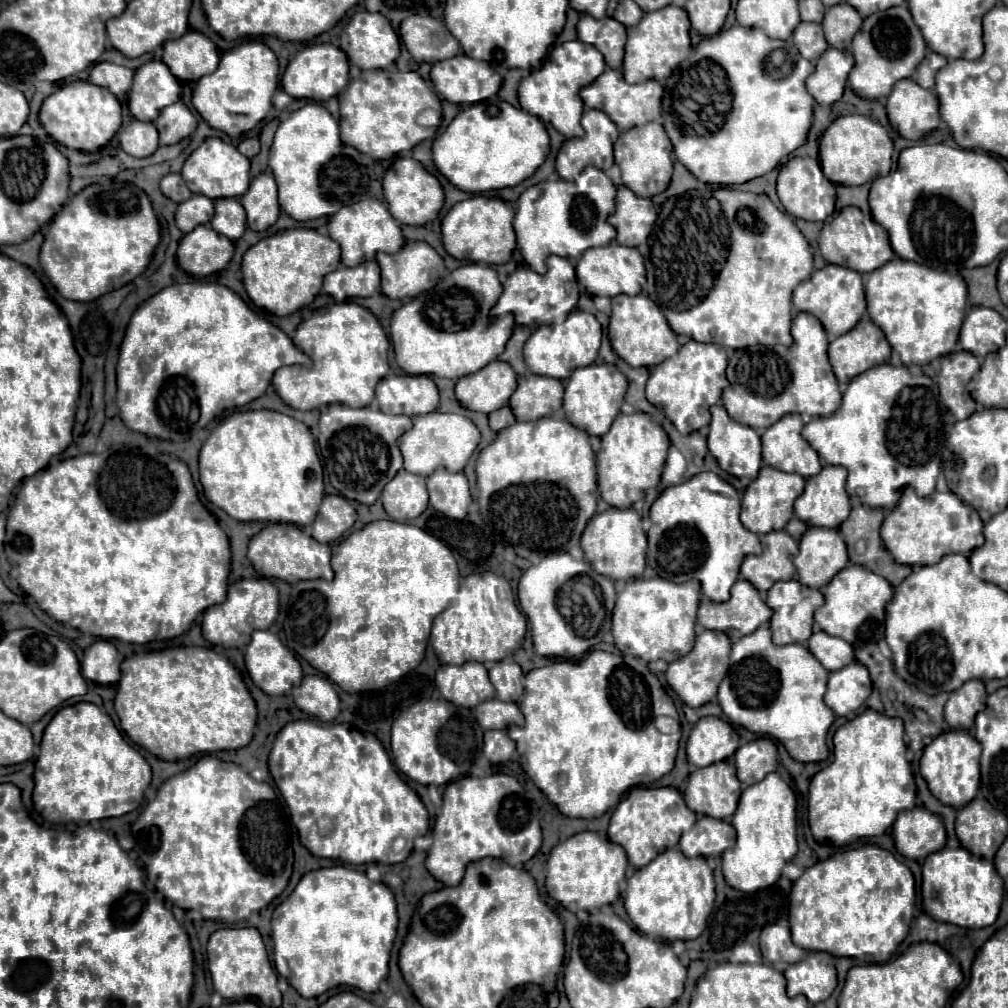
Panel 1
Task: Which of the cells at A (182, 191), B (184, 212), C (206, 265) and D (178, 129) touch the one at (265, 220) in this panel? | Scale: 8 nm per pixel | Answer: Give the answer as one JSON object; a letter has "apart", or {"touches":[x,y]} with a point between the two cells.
{"A":"apart","B":"apart","C":"apart","D":"apart"}

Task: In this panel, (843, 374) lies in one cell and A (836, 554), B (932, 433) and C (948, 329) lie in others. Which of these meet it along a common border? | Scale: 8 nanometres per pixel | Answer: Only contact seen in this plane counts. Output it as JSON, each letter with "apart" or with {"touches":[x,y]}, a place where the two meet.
{"A":"apart","B":{"touches":[865,369]},"C":{"touches":[882,331]}}

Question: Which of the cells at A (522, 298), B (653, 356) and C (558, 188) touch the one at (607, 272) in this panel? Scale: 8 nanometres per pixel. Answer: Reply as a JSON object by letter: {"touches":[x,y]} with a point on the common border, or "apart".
{"A":{"touches":[575,273]},"B":{"touches":[627,295]},"C":{"touches":[594,246]}}

